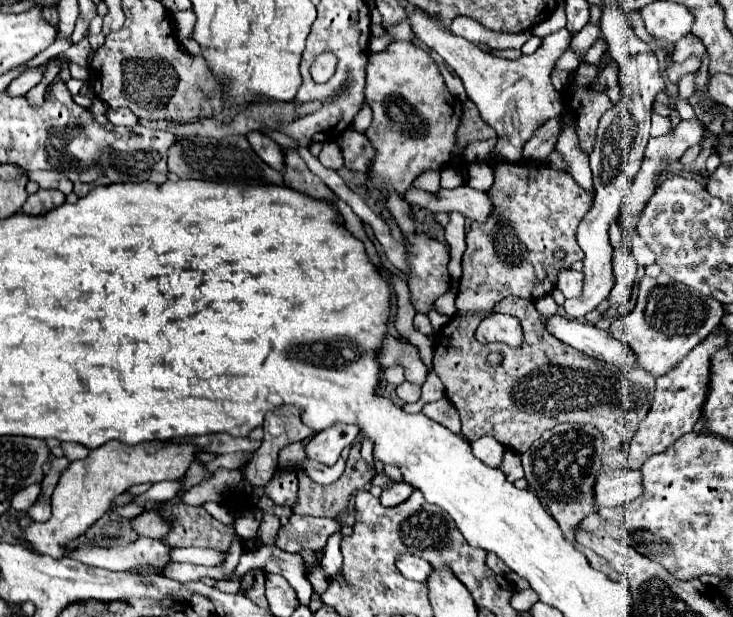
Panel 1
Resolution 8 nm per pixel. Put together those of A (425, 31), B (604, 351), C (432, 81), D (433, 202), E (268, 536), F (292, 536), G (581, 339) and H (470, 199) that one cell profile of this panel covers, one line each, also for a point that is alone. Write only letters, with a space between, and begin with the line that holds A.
A
B G
C
D H
E
F

